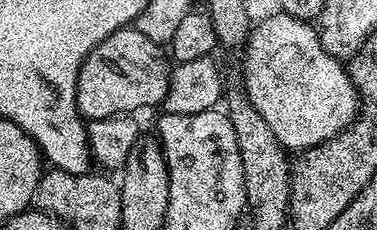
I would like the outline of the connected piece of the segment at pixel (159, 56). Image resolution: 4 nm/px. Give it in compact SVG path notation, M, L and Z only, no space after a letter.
M137 26L122 27L88 53L76 87L78 111L83 120L89 121L113 115L130 115L145 107L157 108L166 99L171 70L172 63L163 44L144 37Z

